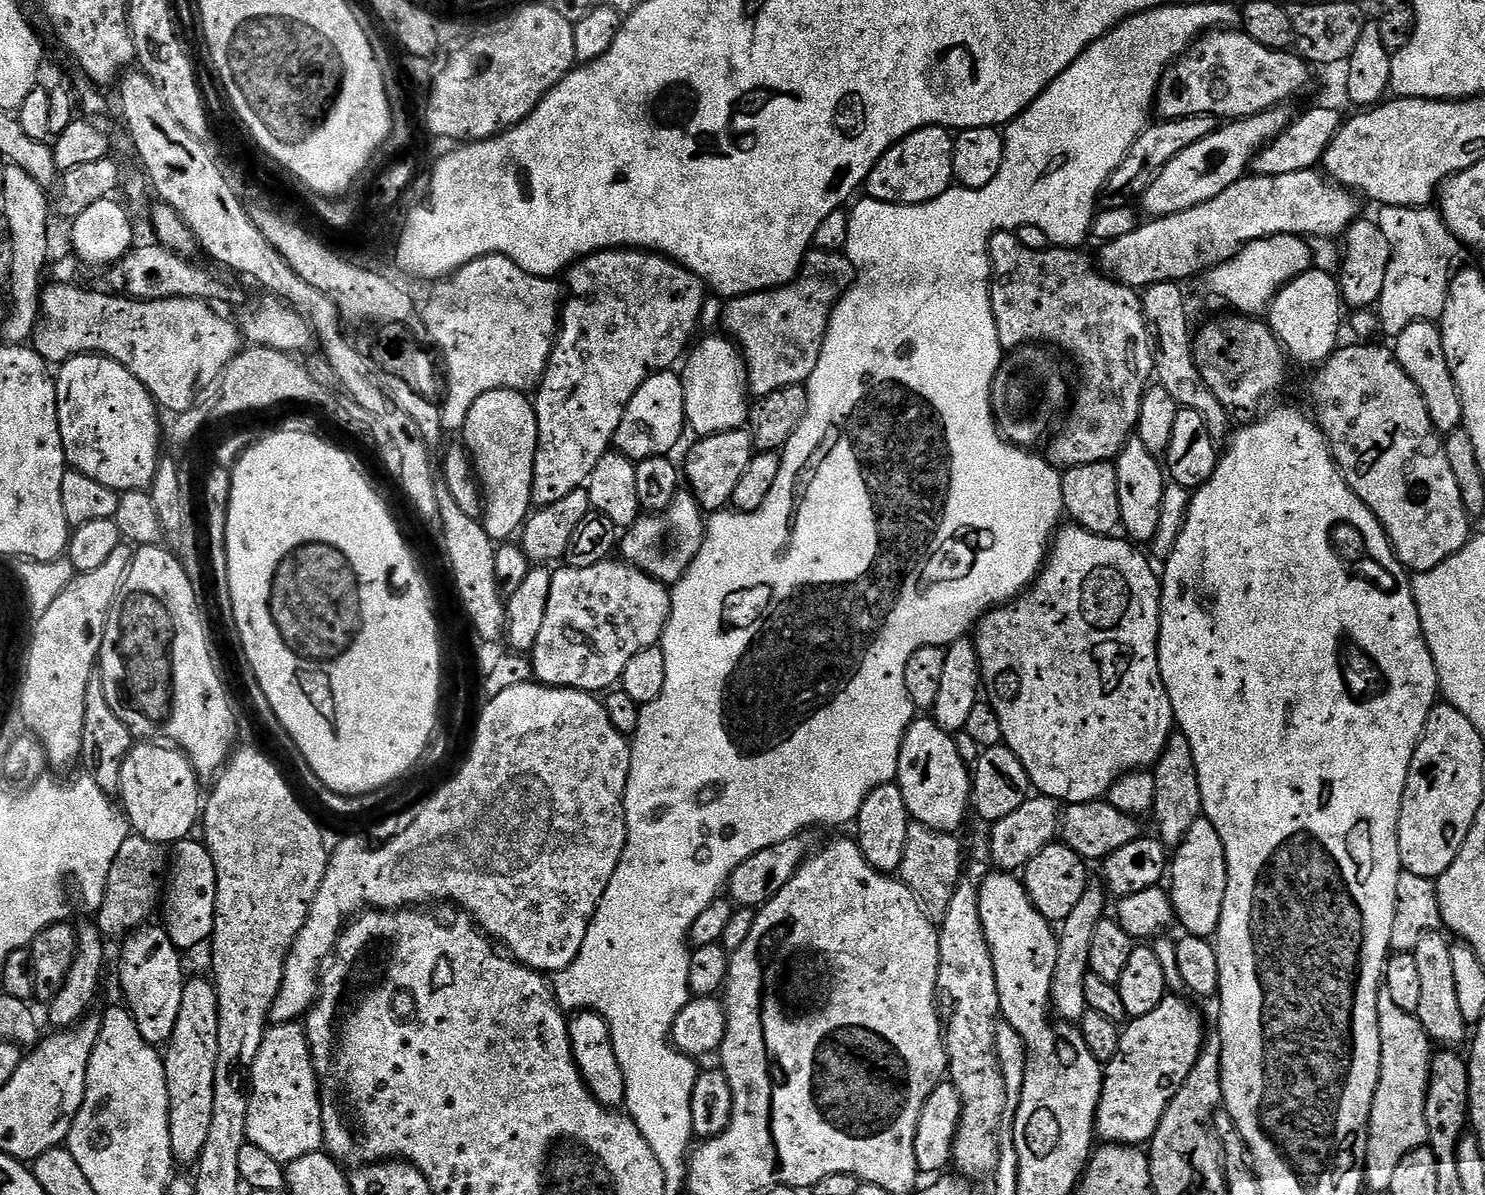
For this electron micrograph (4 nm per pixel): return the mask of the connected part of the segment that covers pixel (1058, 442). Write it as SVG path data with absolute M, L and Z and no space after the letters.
M1012 230L995 232L995 234L992 235L992 240L988 244L988 255L992 258L992 279L990 281L992 286L992 309L994 310L994 318L998 326L998 338L1000 339L1001 349L1011 350L1013 348L1023 348L1025 344L1051 346L1056 350L1065 348L1065 350L1076 359L1076 364L1080 367L1080 389L1078 389L1077 392L1075 389L1074 407L1067 413L1066 419L1063 421L1063 424L1065 423L1064 429L1062 429L1056 437L1053 435L1051 439L1047 441L1047 444L1049 444L1048 452L1046 451L1046 459L1049 464L1061 470L1067 470L1074 466L1086 466L1090 462L1102 462L1103 460L1109 462L1115 461L1125 444L1133 439L1136 431L1136 423L1138 422L1138 410L1142 410L1144 391L1150 386L1150 381L1154 376L1153 368L1155 366L1155 358L1153 356L1154 340L1150 335L1149 324L1144 316L1141 293L1135 288L1120 284L1119 281L1112 279L1109 275L1105 275L1094 263L1093 257L1091 260L1090 257L1083 256L1082 253L1083 251L1080 250L1058 248L1055 246L1049 246L1042 252L1035 252L1034 250L1030 250L1030 246L1022 246L1019 235Z

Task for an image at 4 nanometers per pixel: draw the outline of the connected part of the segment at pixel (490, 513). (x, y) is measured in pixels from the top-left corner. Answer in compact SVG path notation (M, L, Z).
M509 388L490 390L470 406L462 429L463 447L472 457L472 466L484 498L482 523L494 542L519 533L533 511L534 458L538 446L538 418L533 401L523 392Z

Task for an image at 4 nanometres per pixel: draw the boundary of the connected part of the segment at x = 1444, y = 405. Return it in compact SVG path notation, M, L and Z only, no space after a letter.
M1419 320L1402 334L1394 337L1394 351L1396 360L1406 370L1406 374L1422 390L1422 398L1426 398L1426 410L1430 410L1430 422L1441 434L1452 432L1464 423L1464 411L1462 410L1462 398L1456 385L1456 377L1450 370L1446 350L1444 349L1444 333L1431 320Z

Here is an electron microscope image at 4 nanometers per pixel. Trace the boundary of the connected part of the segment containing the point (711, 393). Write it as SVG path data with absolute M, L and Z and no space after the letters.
M719 335L706 337L700 345L697 343L683 361L684 418L687 427L691 431L693 428L697 437L734 432L748 424L750 393L744 354L736 347L735 340Z

